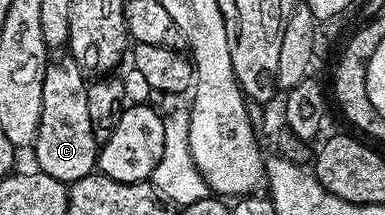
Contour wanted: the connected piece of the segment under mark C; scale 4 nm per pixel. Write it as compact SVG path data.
M69 56L60 62L52 61L45 72L45 84L41 88L41 124L33 153L38 173L53 176L68 184L96 173L97 143L95 129L89 120L89 82L83 70Z

